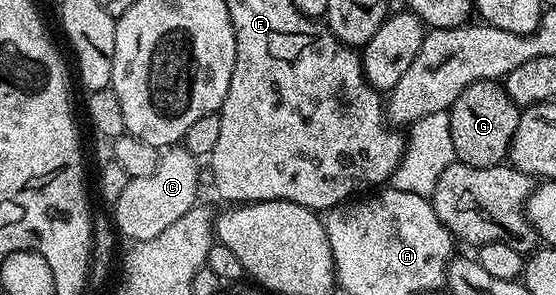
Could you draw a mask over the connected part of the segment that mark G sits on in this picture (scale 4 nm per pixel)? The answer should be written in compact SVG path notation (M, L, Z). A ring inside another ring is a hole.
M481 80L464 90L448 109L448 126L454 139L454 154L461 163L477 168L491 168L509 157L510 143L516 134L520 105L496 80Z

